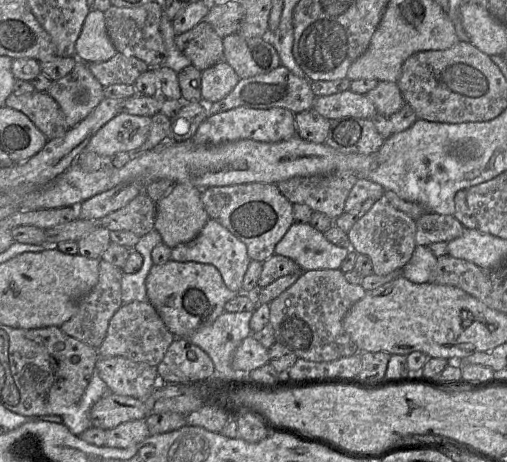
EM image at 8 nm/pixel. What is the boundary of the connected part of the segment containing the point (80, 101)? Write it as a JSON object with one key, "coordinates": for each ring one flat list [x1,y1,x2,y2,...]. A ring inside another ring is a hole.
{"coordinates":[[79,60,70,73,52,81,51,86,47,90,47,93,58,103,69,128,86,118,105,98,103,85,92,74,88,64]]}

